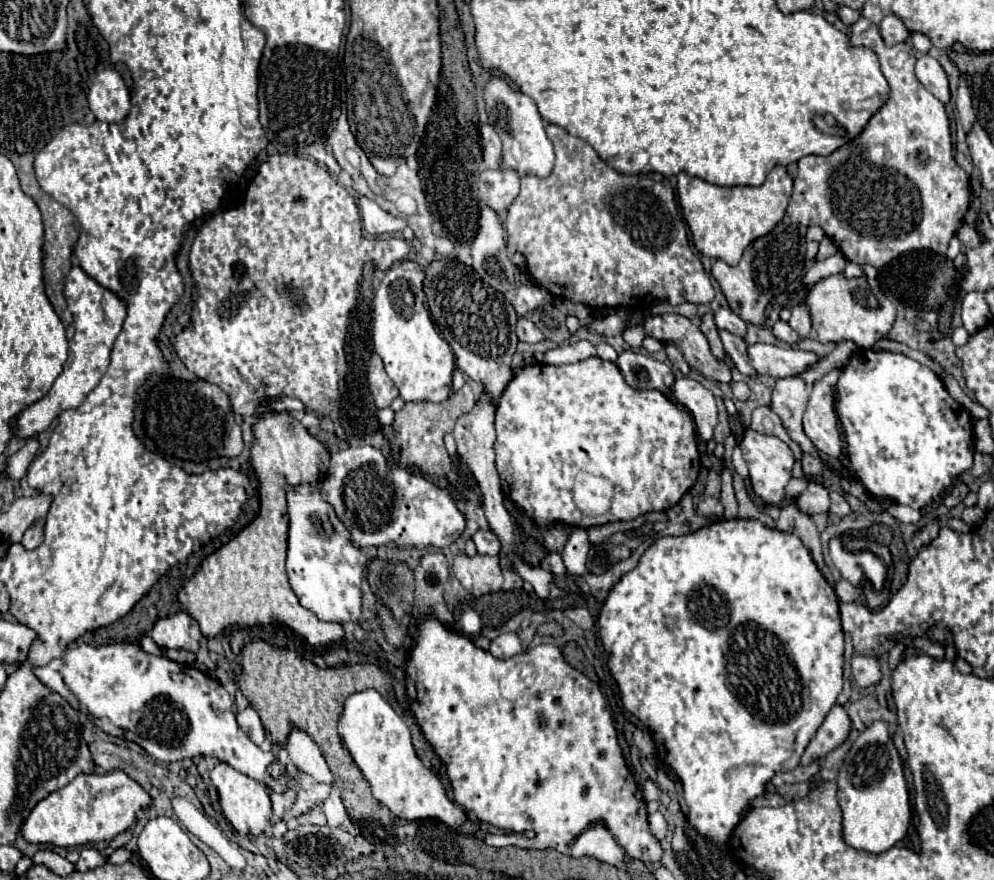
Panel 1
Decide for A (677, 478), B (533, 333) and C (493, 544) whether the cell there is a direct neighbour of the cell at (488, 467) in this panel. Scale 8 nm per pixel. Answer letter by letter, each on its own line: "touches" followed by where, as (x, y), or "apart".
A: touches (494, 452)
B: apart
C: touches (498, 539)

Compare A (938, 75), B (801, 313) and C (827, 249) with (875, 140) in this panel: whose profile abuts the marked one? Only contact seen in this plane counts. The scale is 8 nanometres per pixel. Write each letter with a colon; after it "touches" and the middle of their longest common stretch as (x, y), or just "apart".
A: touches (925, 86)
B: apart
C: touches (832, 241)

